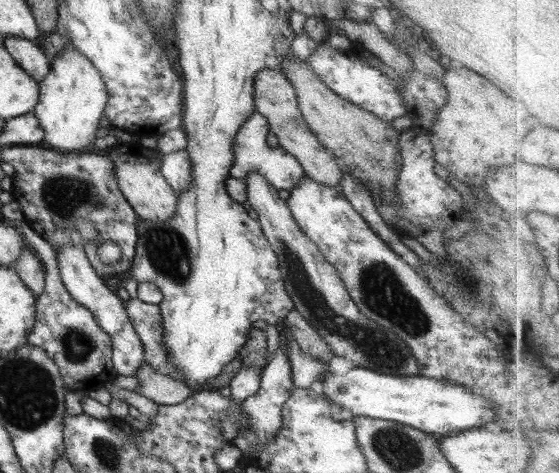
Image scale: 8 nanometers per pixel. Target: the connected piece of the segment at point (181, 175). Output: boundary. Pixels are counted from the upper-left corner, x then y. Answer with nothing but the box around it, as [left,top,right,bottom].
[161,149,193,194]

